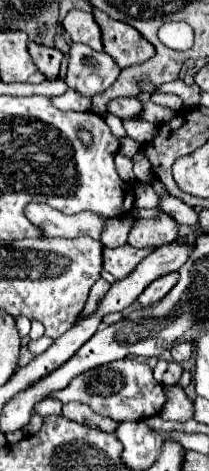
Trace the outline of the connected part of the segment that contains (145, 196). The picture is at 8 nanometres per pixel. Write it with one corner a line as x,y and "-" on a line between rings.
138,185
136,195
134,195
134,203
136,203
136,207
154,209
158,205
158,197
156,197
156,193
154,193
154,189
150,185

